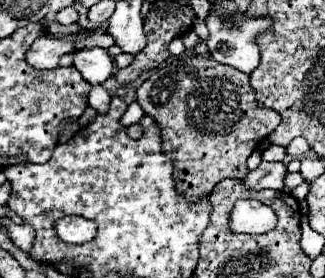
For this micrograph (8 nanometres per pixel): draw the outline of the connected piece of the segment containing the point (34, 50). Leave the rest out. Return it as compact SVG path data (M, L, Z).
M38 36L30 50L26 52L26 62L36 70L50 70L58 66L60 56L74 50L72 44L64 44L64 40L52 40L50 36Z

